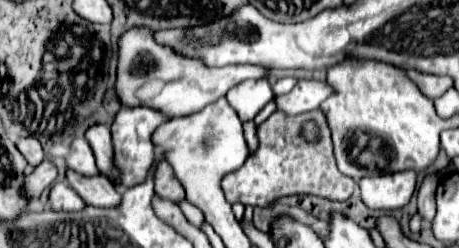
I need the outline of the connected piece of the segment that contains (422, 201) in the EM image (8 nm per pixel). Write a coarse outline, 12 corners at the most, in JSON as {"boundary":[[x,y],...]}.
{"boundary":[[438,172],[424,176],[418,188],[418,212],[430,224],[436,212]]}

